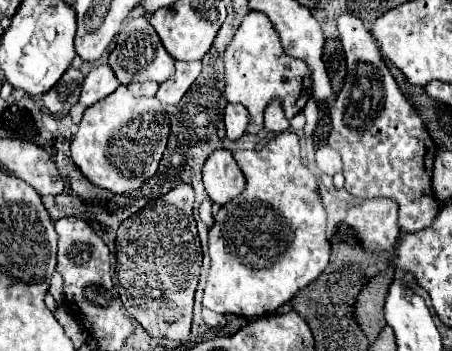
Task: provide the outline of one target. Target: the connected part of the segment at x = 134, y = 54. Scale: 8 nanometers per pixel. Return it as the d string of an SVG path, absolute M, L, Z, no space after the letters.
M144 16L132 18L126 24L126 28L116 36L116 46L108 54L108 66L114 70L120 84L130 84L134 80L136 82L144 82L144 80L164 82L174 72L172 56L168 56L168 52L164 52L164 46L160 44L156 30L150 26L150 22Z

